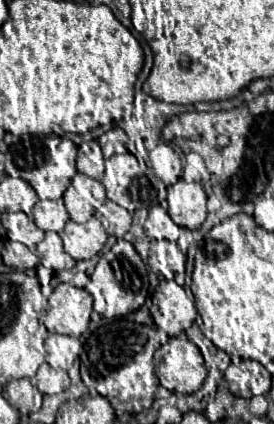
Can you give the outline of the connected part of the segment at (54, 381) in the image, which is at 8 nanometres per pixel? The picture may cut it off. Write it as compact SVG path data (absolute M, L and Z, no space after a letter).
M44 363L38 373L36 373L36 379L38 379L38 389L40 393L48 393L48 395L56 395L56 393L62 393L70 387L70 377L66 371L62 369L52 369L48 363Z

